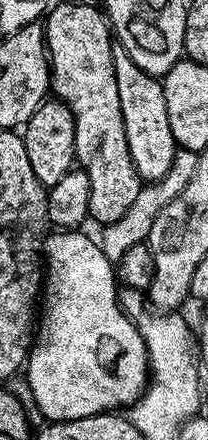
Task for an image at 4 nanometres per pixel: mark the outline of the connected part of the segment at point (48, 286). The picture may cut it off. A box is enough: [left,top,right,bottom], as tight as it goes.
[25,229,149,423]

